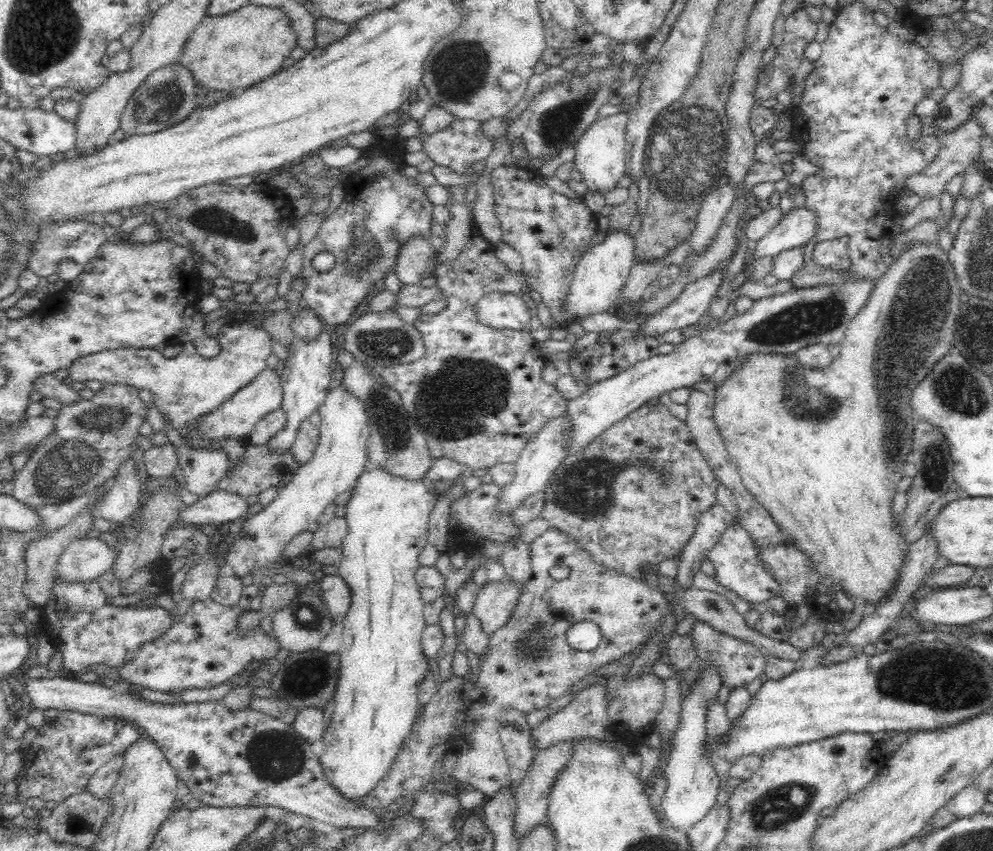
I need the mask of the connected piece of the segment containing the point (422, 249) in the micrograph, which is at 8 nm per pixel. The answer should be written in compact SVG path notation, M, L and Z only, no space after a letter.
M412 235L401 244L393 268L400 282L416 285L419 278L431 276L436 252L429 237Z

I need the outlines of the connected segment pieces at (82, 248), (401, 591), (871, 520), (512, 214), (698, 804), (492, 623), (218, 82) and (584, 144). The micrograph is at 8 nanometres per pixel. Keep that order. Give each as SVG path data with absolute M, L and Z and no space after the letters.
M84 221L68 222L62 225L47 225L42 230L42 238L36 250L29 257L27 268L36 275L48 276L56 272L60 261L74 260L81 267L88 267L89 262L96 257L100 246L106 241L106 230L97 224L87 224Z
M369 464L359 474L343 507L349 531L342 543L342 560L337 566L337 575L346 583L352 602L343 619L343 640L338 650L340 676L333 699L335 708L331 724L323 734L326 747L319 759L330 783L342 795L354 801L359 802L360 797L372 790L394 762L400 743L407 737L409 726L412 726L419 708L418 685L432 663L423 655L421 647L421 635L426 626L425 603L415 574L420 568L418 557L429 543L427 528L437 498L423 480L396 476L388 473L386 467Z
M912 241L891 264L886 272L874 282L868 300L857 310L852 318L844 338L841 340L840 354L833 358L826 368L808 367L802 365L795 354L748 354L742 364L739 364L721 383L715 384L713 395L713 419L722 437L724 446L730 458L736 463L741 479L750 493L768 509L776 523L782 529L794 534L796 544L812 558L815 568L823 576L828 576L833 584L840 584L846 593L857 603L878 603L892 588L896 578L900 576L900 568L904 564L904 556L908 545L904 537L893 526L893 516L890 503L897 491L896 485L902 476L903 462L910 460L911 442L913 435L914 412L909 409L908 399L914 387L924 378L930 367L954 347L957 316L961 306L960 283L954 271L947 249L937 242Z
M509 162L494 168L492 186L494 187L495 212L502 228L502 242L513 246L522 257L522 271L526 274L528 286L550 309L557 325L560 318L565 318L565 314L561 314L559 308L563 296L572 284L575 266L580 262L582 255L592 248L592 238L599 229L597 225L599 215L588 208L583 196L570 198L570 196L555 192L548 187L546 179L538 170L533 170L528 166L518 166Z
M701 670L701 681L693 686L681 704L680 721L671 738L671 752L664 771L668 786L661 807L668 824L680 831L686 832L692 829L694 824L702 822L716 805L721 780L712 767L712 759L705 746L705 706L718 698L721 684L720 675L715 670Z
M510 577L498 582L486 582L479 588L473 614L480 620L483 630L489 636L496 628L506 624L518 602L519 594L519 586L516 586Z
M248 3L220 16L205 16L188 35L177 63L190 71L196 85L230 93L276 74L296 43L296 35L282 10Z
M624 111L614 116L599 117L576 144L574 165L582 173L588 190L599 190L604 196L605 192L616 187L615 182L624 176L627 122L628 116Z

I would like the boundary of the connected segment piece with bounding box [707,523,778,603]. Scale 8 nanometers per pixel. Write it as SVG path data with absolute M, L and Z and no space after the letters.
M735 523L728 526L717 545L712 546L712 550L708 551L707 559L714 565L712 586L718 584L736 594L740 600L751 603L765 603L770 598L777 597L778 584L776 580L758 565L752 539L741 526Z

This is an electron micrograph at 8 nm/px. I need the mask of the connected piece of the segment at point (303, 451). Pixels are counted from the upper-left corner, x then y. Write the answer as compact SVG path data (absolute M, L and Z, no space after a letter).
M314 412L310 418L304 419L304 422L300 424L300 430L298 430L296 440L290 450L298 464L306 464L312 460L319 443L320 425L321 416L317 412Z

